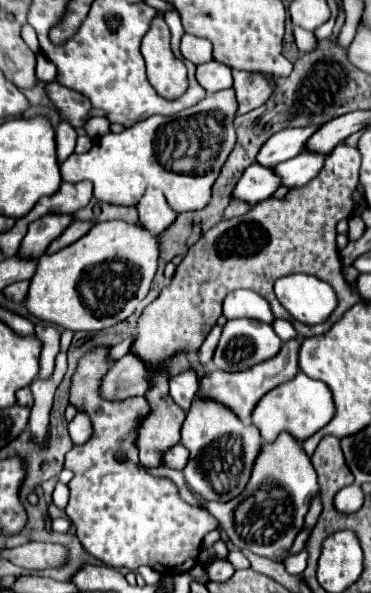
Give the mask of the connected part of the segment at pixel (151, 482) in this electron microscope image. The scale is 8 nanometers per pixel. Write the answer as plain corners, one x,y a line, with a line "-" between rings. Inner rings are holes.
98,344
88,350
72,374
70,404
88,414
92,436
86,444
74,446
66,454
64,466
74,472
70,480
70,502
66,516
76,526
76,536
84,550
112,568
136,570
146,564
160,576
176,576
188,572
202,550
202,538
216,528
216,520
206,508
186,504
178,488
168,478
156,478
146,472
138,460
138,424
150,414
144,396
126,400
106,400
100,396
100,382
112,368
108,356
110,346

